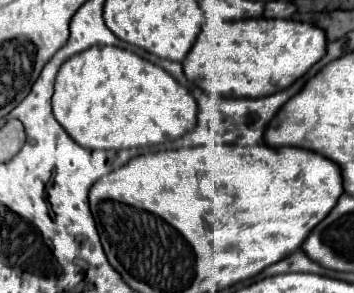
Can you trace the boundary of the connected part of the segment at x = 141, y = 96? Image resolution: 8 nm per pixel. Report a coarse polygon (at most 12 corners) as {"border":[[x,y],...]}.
{"border":[[120,47],[58,71],[52,111],[86,149],[158,145],[192,93]]}

